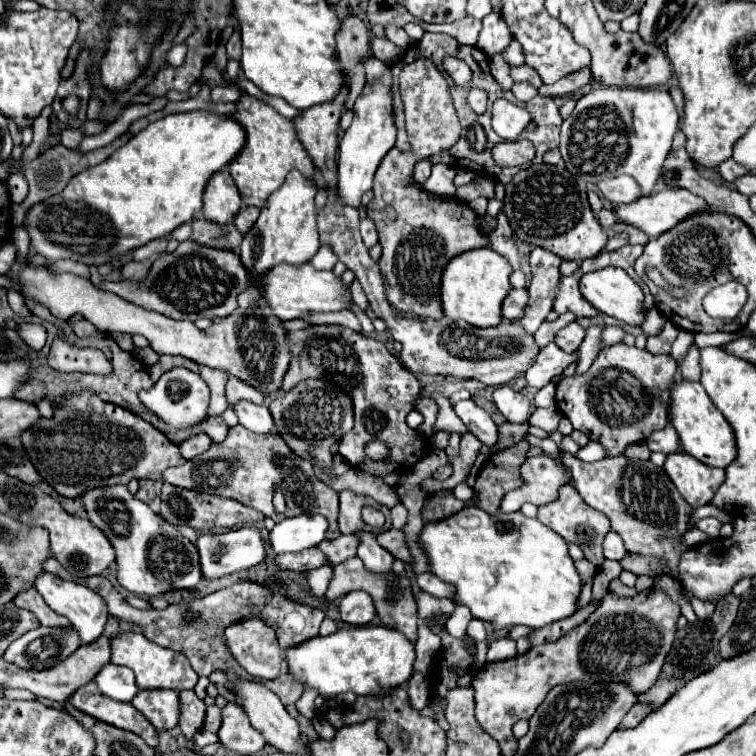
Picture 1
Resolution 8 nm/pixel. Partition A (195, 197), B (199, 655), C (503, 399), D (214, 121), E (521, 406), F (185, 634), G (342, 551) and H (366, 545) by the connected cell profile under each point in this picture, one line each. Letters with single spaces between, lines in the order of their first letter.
A D
B F
C E
G
H

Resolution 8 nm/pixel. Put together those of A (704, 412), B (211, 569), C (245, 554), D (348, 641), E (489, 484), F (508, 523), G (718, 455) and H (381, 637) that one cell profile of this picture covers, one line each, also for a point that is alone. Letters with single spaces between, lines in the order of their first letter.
A G
B C
D H
E
F

